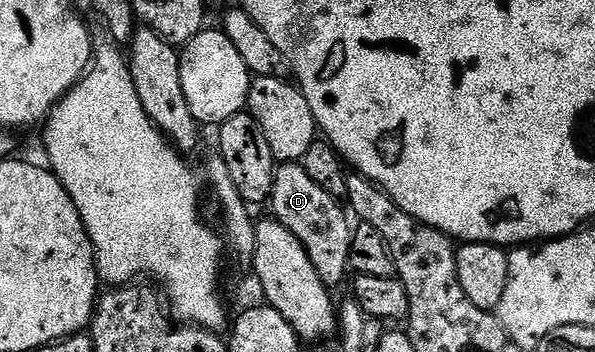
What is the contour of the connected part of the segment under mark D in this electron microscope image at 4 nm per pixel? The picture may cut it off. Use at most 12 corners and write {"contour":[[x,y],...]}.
{"contour":[[300,164],[278,165],[272,217],[319,280],[350,273],[354,227]]}

